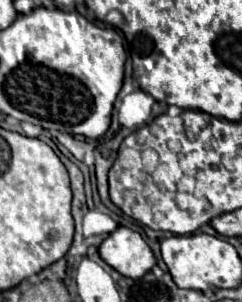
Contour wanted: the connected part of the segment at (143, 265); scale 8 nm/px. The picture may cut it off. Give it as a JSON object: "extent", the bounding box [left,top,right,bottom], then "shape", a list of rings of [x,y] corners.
{"extent":[99,227,155,279],"shape":[[[117,227],[101,245],[99,245],[101,259],[115,259],[105,261],[115,271],[119,271],[125,277],[139,279],[155,265],[155,255],[145,243],[145,239],[127,227]]]}

